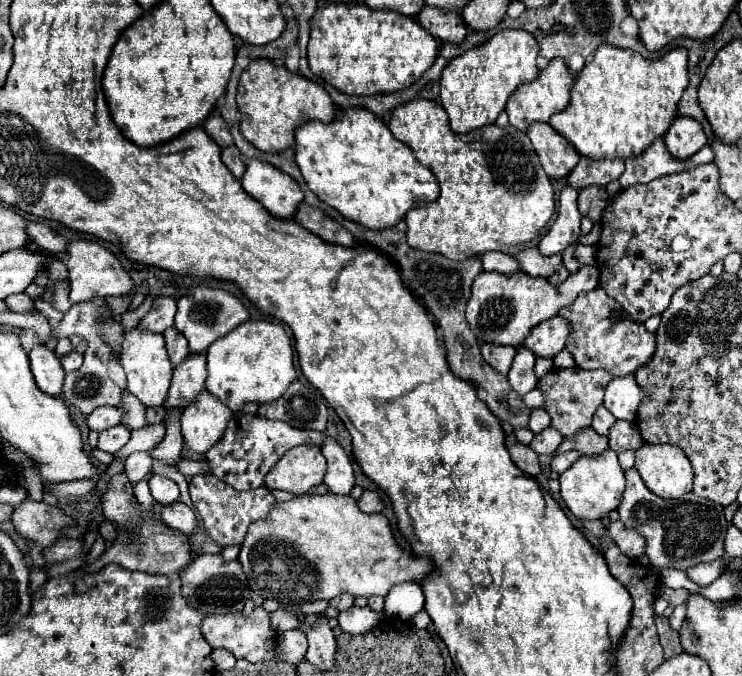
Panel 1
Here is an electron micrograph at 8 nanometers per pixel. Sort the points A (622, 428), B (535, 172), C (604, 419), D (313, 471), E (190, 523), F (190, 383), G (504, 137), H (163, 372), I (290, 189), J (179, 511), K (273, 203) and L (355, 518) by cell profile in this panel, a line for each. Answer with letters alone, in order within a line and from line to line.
A
B G
C
D
E J
F
H
I K
L

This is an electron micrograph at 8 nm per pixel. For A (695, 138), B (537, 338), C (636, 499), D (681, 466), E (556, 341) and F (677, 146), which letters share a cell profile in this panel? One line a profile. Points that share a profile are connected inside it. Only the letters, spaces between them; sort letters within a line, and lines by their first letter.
A F
B E
C
D

